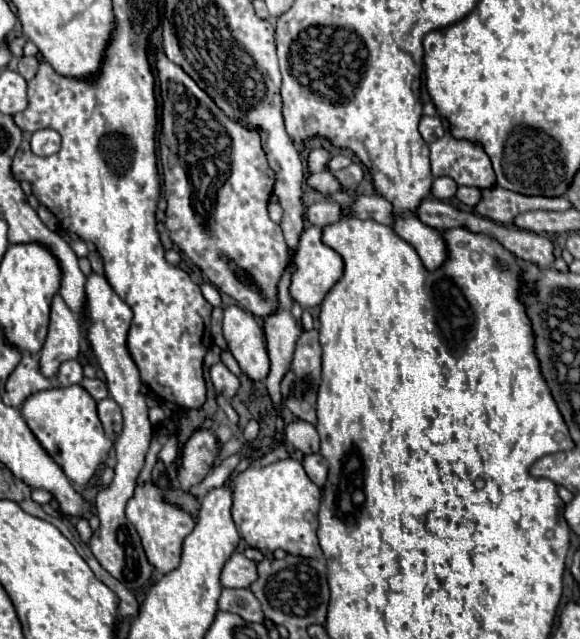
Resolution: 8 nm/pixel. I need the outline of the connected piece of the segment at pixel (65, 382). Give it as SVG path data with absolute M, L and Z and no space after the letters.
M72 359L72 361L64 361L58 369L58 375L56 375L56 383L58 387L68 387L68 385L74 385L74 383L80 383L84 379L82 375L82 365Z

